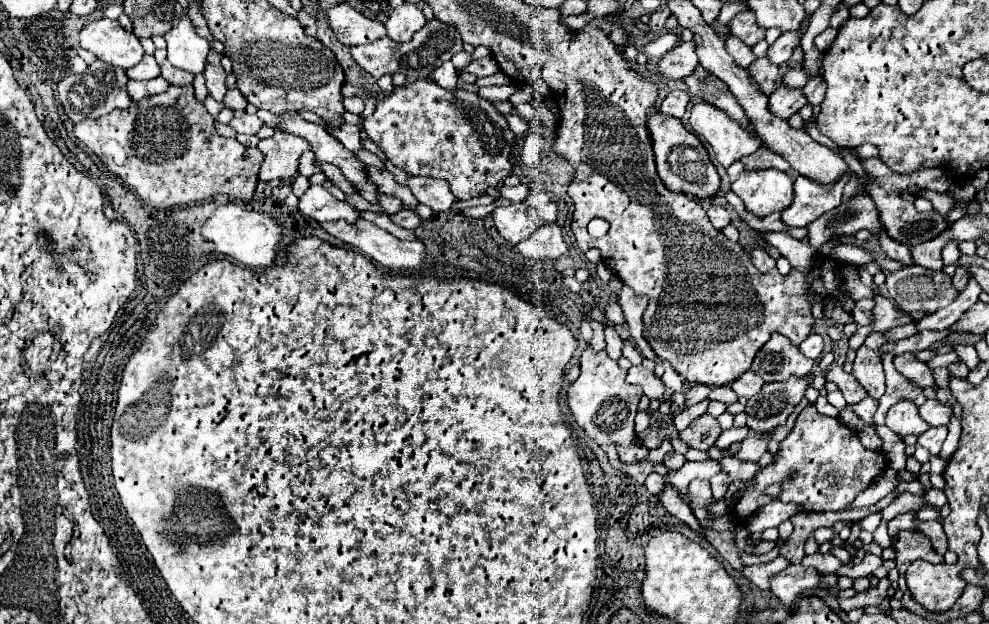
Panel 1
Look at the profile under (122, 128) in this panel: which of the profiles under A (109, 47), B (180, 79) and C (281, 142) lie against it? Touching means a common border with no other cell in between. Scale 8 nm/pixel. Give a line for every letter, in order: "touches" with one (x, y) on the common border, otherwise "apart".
A: apart
B: touches (179, 85)
C: touches (261, 162)

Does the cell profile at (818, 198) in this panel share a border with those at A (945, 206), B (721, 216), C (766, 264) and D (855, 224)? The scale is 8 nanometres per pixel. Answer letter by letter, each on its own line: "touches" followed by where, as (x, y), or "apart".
A: apart
B: apart
C: apart
D: touches (825, 213)

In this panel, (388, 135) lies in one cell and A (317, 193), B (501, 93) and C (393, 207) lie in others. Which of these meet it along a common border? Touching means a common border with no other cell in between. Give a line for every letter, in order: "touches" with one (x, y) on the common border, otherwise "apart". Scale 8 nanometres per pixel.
A: apart
B: touches (483, 97)
C: apart

